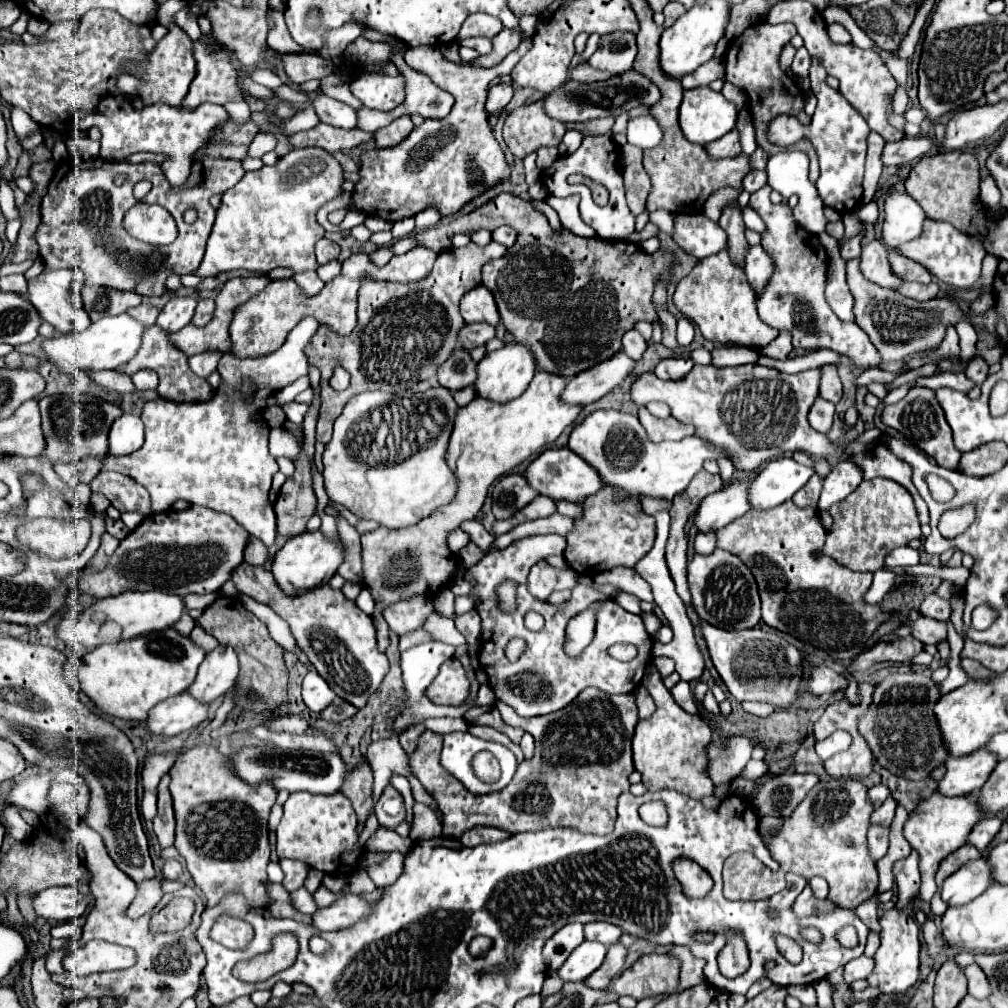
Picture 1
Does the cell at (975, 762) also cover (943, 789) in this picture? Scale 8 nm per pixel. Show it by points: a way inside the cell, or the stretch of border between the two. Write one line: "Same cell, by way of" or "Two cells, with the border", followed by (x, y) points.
Same cell, by way of (957, 777)

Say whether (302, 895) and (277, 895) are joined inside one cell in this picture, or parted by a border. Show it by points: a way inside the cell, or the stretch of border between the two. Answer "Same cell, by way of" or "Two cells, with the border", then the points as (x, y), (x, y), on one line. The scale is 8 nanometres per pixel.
Two cells, with the border (289, 892), (292, 907), (294, 907), (294, 909), (296, 909), (296, 911), (299, 911), (300, 913), (308, 914), (311, 916)

